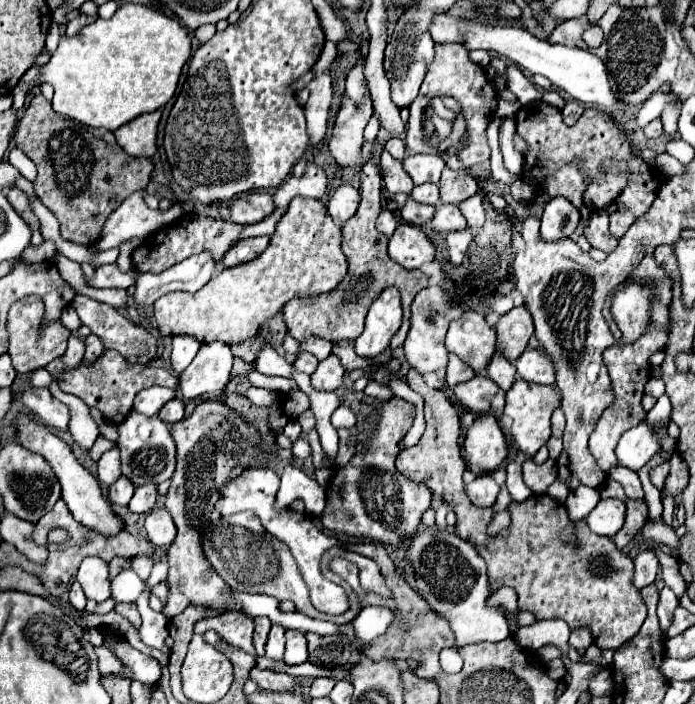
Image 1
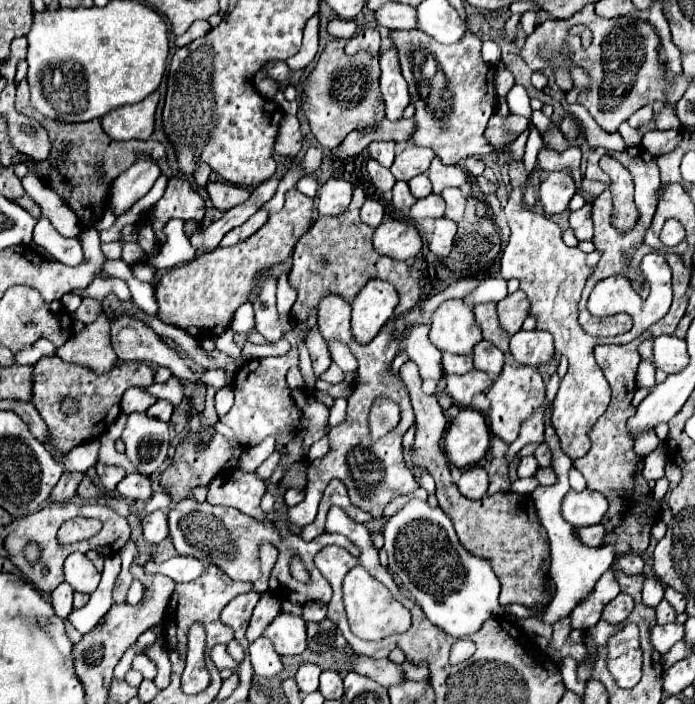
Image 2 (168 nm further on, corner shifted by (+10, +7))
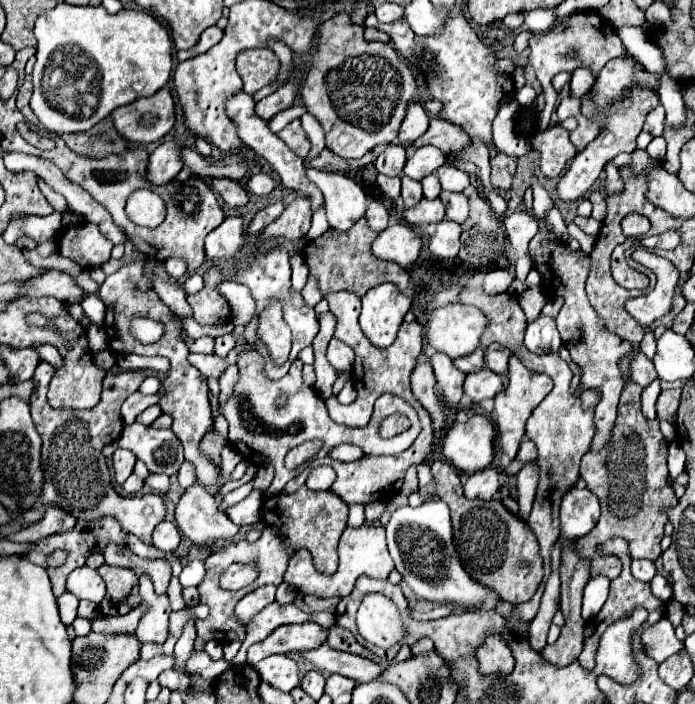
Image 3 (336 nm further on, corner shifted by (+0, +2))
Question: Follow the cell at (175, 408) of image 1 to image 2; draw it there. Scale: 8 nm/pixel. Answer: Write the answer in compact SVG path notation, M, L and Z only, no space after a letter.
M157 400L157 402L147 410L147 416L157 418L157 420L161 420L161 422L169 422L171 412L173 412L173 406L171 406L169 402L165 402L165 400Z

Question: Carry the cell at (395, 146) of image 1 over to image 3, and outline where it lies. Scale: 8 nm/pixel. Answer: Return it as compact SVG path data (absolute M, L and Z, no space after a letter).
M391 143L391 145L387 145L387 149L377 157L375 167L377 167L379 173L383 173L383 175L387 175L387 177L399 177L401 171L403 171L405 159L407 159L407 149L405 149L403 145Z

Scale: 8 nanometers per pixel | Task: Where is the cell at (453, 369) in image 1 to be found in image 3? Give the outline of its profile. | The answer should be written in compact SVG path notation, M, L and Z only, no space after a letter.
M481 347L477 351L473 351L471 355L467 355L467 357L455 359L455 367L463 373L477 373L479 369L483 369L483 365L485 363L483 363L483 349Z

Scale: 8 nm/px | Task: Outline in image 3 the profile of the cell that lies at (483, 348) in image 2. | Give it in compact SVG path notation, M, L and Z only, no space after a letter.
M489 345L485 349L485 365L493 371L493 373L507 373L507 365L509 365L509 357L511 357L511 351L507 351L505 347L501 345Z

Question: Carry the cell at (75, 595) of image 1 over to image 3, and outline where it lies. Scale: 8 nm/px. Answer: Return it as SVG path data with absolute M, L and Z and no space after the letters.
M63 593L59 599L57 599L57 605L59 605L59 615L61 615L61 621L65 625L71 625L77 617L77 605L79 605L79 599L75 599L75 595L71 593Z

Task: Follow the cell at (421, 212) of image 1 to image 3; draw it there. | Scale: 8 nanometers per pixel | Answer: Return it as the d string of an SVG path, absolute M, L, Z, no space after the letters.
M401 177L403 181L403 187L401 187L401 197L405 201L405 207L415 207L421 199L423 199L423 193L421 193L421 183L419 181L413 181L409 177Z

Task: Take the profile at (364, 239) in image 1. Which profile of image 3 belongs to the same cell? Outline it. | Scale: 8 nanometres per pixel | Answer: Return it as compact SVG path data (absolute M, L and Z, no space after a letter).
M361 217L349 231L337 231L337 229L329 229L325 231L321 237L307 243L303 255L309 267L309 275L317 279L319 283L319 291L321 295L329 295L331 291L359 291L359 295L365 295L371 287L375 287L377 283L395 283L399 285L401 291L405 291L409 287L409 273L407 269L403 269L399 263L393 261L383 261L377 259L371 251L371 243L375 241L379 233L369 229L367 219Z

